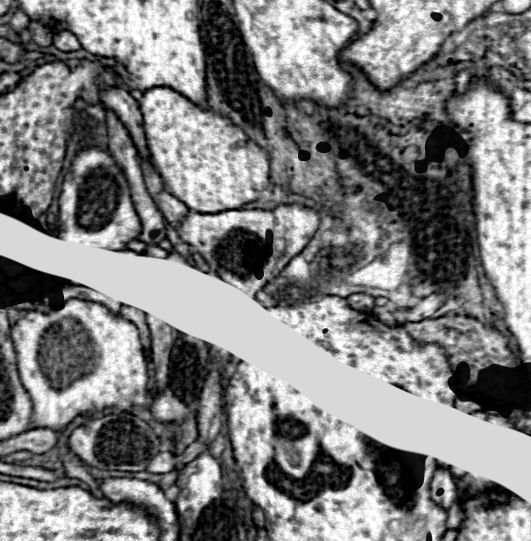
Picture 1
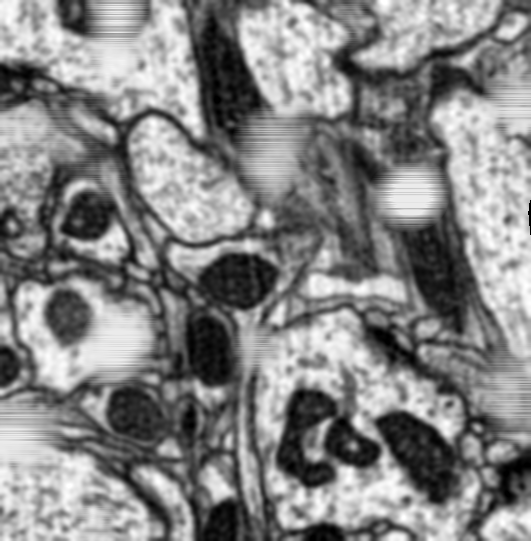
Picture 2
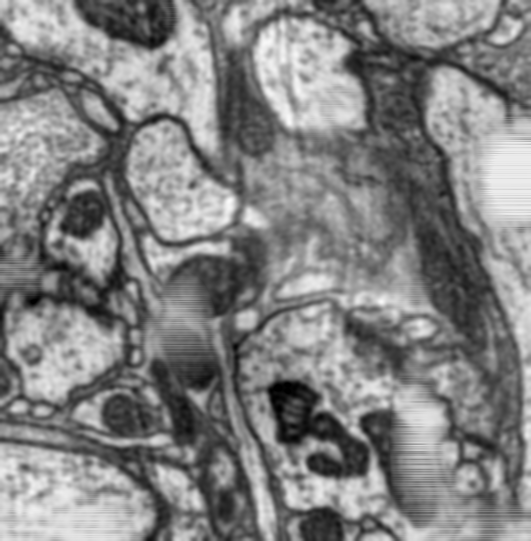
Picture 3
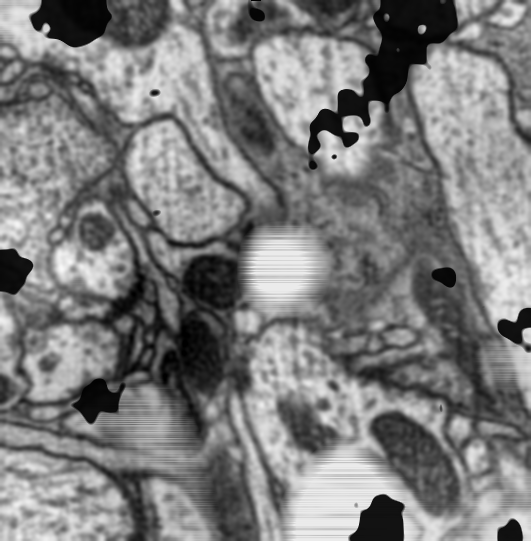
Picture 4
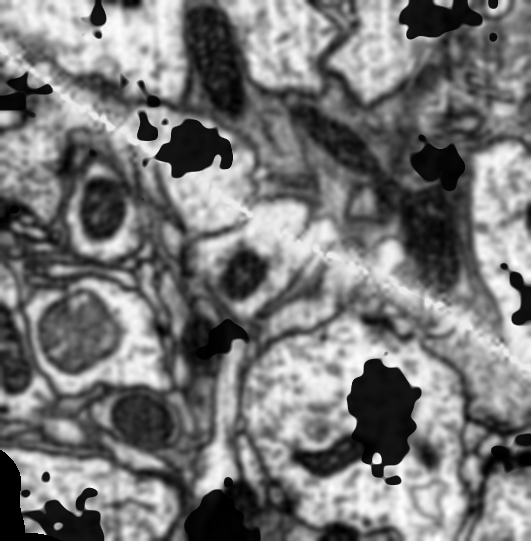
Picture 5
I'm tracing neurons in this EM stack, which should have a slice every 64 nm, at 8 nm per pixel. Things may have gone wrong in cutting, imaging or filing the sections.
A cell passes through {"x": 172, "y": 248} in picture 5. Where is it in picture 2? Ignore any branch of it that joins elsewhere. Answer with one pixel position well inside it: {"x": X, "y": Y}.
{"x": 159, "y": 234}

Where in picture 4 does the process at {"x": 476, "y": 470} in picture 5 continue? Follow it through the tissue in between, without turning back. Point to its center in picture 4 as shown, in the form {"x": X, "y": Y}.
{"x": 459, "y": 427}

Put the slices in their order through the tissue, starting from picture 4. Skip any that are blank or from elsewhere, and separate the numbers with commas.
4, 3, 2, 1, 5

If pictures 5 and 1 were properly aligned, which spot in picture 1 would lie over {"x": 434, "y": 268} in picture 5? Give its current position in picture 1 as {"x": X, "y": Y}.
{"x": 444, "y": 258}

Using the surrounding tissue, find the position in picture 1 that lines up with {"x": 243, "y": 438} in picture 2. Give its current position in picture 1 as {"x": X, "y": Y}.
{"x": 227, "y": 450}

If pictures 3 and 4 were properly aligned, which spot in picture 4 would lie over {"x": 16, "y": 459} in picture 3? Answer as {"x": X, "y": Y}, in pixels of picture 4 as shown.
{"x": 3, "y": 462}

